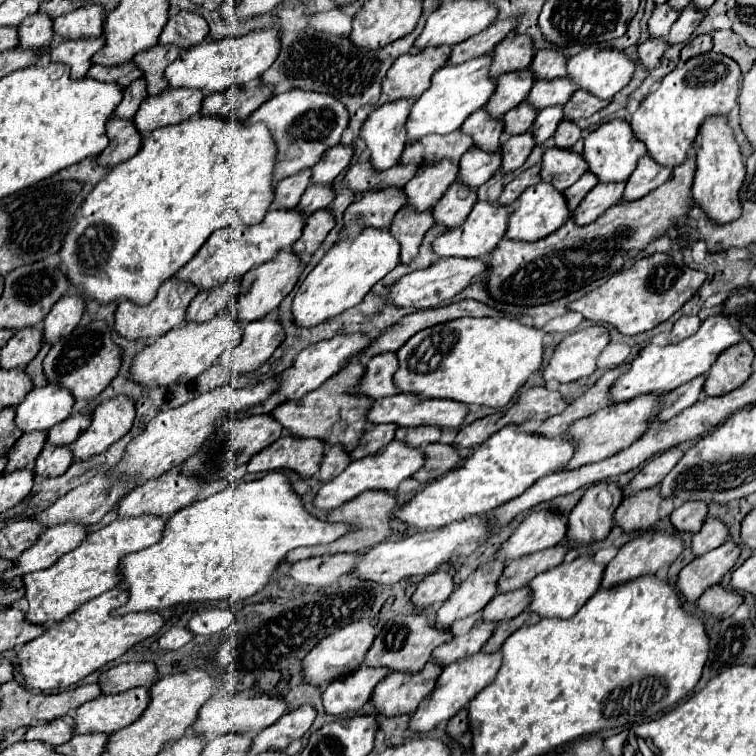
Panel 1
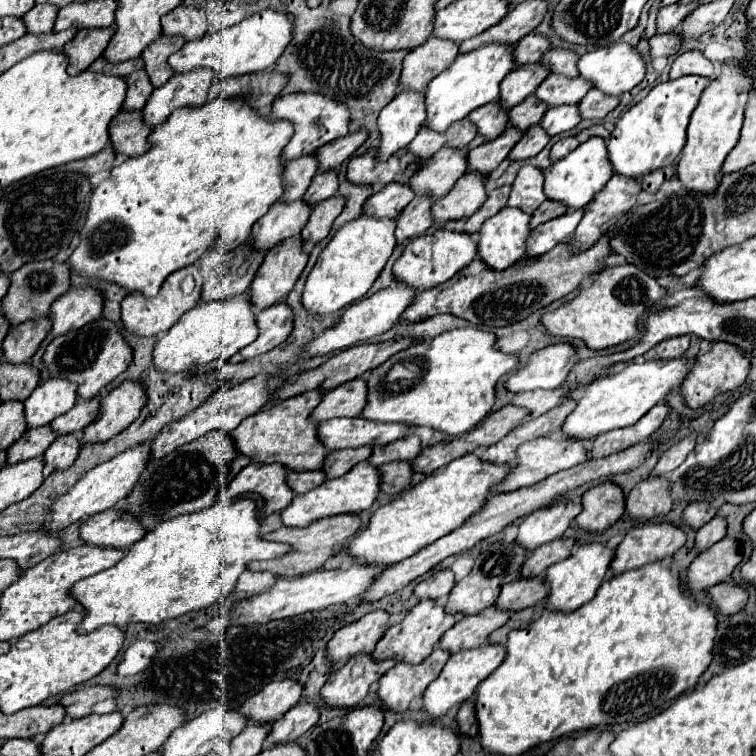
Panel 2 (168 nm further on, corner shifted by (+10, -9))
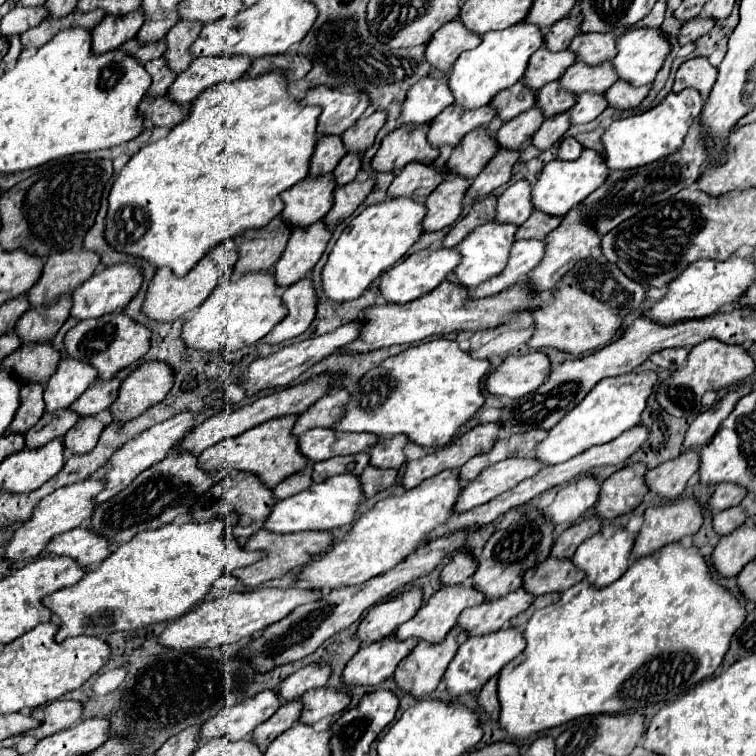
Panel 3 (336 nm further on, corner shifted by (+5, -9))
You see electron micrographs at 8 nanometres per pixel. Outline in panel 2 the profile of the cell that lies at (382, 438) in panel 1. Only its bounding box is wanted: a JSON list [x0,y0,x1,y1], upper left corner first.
[324,446,372,478]

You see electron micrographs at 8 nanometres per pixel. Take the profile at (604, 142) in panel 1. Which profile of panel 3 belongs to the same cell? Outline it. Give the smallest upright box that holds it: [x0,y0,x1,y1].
[531,150,609,216]

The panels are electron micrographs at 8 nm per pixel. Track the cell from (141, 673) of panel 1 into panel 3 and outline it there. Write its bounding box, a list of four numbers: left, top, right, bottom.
[29,700,81,740]

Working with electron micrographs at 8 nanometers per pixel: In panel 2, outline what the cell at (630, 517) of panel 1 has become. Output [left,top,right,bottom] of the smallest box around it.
[626,478,672,520]

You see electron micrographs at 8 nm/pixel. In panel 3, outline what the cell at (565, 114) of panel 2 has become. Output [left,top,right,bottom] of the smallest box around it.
[569,92,607,124]

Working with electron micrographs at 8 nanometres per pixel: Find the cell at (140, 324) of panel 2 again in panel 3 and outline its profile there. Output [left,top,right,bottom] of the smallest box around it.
[143,240,237,322]

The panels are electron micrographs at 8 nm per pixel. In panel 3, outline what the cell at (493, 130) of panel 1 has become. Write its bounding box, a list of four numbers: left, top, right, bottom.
[491,82,537,122]

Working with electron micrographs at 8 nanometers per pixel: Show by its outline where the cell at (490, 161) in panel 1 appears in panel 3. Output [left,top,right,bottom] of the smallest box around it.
[497,106,543,150]

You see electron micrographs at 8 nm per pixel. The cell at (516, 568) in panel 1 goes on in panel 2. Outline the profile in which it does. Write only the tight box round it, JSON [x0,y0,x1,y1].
[520,538,576,578]

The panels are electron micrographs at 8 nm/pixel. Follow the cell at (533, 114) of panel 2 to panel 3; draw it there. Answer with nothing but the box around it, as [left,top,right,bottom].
[537,80,577,118]

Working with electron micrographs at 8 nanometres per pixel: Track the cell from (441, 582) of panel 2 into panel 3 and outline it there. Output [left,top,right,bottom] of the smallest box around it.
[441,550,477,586]

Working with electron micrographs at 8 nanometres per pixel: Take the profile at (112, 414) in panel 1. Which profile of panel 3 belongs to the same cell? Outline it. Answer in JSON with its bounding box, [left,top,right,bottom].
[111,360,173,420]

